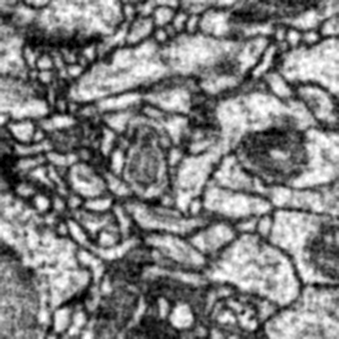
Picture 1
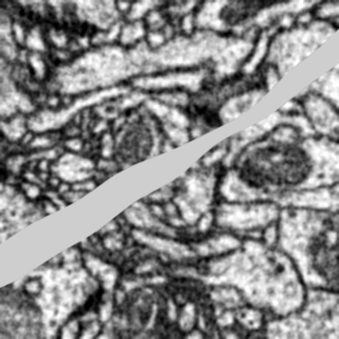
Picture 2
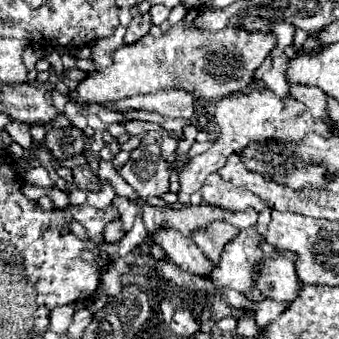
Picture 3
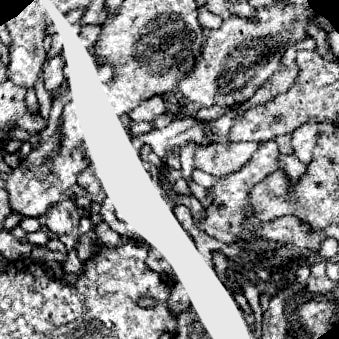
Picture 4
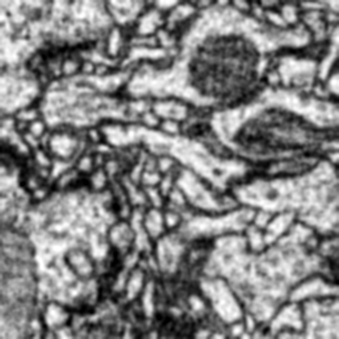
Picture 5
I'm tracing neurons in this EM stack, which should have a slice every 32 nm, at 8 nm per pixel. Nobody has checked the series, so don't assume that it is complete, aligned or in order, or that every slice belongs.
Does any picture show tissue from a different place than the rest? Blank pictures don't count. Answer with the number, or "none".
none

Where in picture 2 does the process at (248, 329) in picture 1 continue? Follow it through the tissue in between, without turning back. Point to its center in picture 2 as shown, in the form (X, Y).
(252, 319)

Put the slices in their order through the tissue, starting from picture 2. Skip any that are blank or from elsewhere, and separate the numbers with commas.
2, 1, 3, 4, 5

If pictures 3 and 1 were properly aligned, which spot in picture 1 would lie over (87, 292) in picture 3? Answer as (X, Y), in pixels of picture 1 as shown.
(84, 292)

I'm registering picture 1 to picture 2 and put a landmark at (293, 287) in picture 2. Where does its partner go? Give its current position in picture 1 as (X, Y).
(290, 282)

